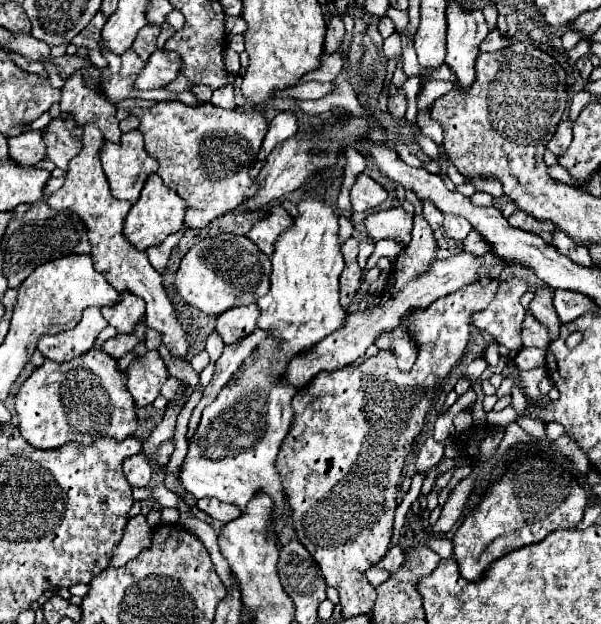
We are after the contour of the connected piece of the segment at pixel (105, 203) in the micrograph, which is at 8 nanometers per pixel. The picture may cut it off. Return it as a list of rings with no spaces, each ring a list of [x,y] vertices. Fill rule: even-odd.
[[[93,124],[83,126],[81,130],[83,130],[83,136],[81,136],[83,148],[75,158],[71,158],[69,170],[65,172],[65,184],[57,192],[53,192],[47,202],[51,208],[57,208],[57,210],[69,208],[71,212],[79,214],[79,218],[85,222],[85,226],[89,230],[89,240],[93,246],[91,256],[95,260],[95,269],[98,272],[107,273],[108,282],[119,292],[129,290],[129,292],[137,294],[139,298],[143,298],[147,304],[147,312],[145,312],[147,326],[155,328],[163,334],[163,344],[171,350],[173,356],[185,356],[187,348],[189,348],[187,334],[183,332],[181,324],[177,322],[173,304],[163,290],[161,274],[149,264],[147,254],[141,254],[141,250],[137,250],[127,242],[127,238],[123,234],[123,222],[125,222],[127,212],[131,210],[131,202],[113,198],[113,194],[109,190],[109,180],[105,178],[101,160],[99,160],[99,148],[103,142],[101,130],[97,130],[97,126],[93,126]]]

